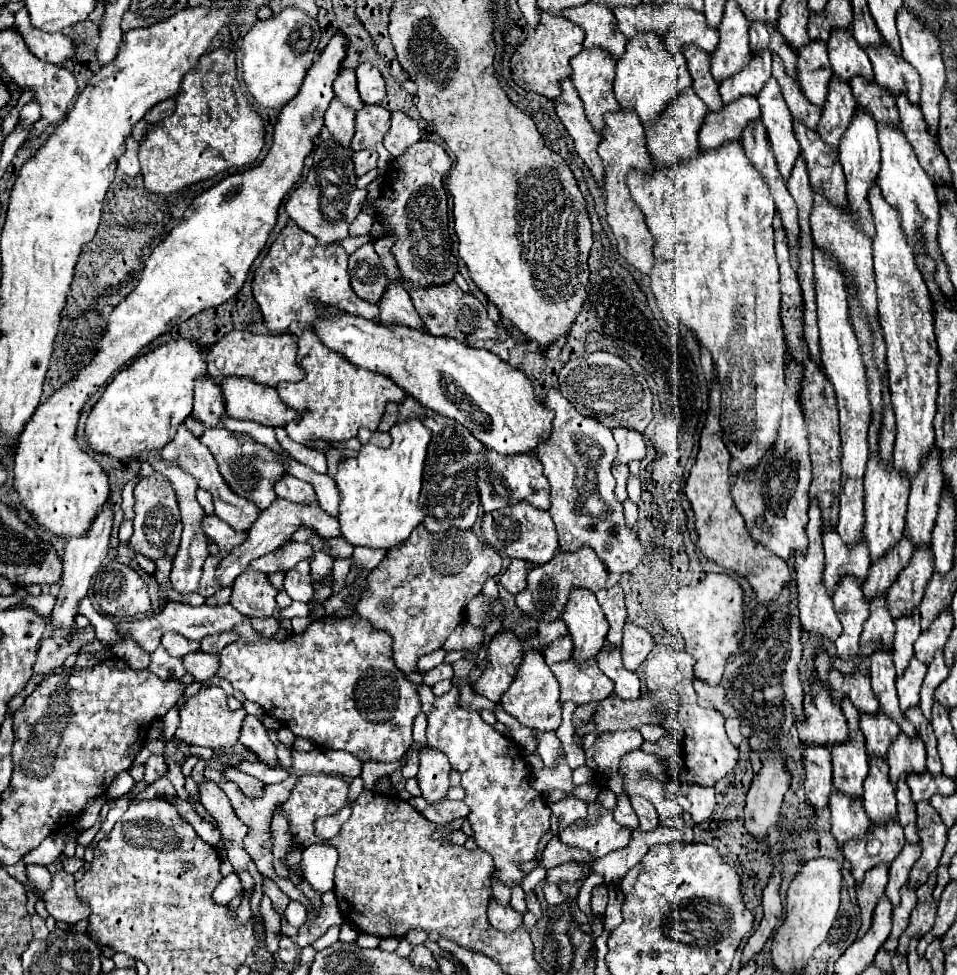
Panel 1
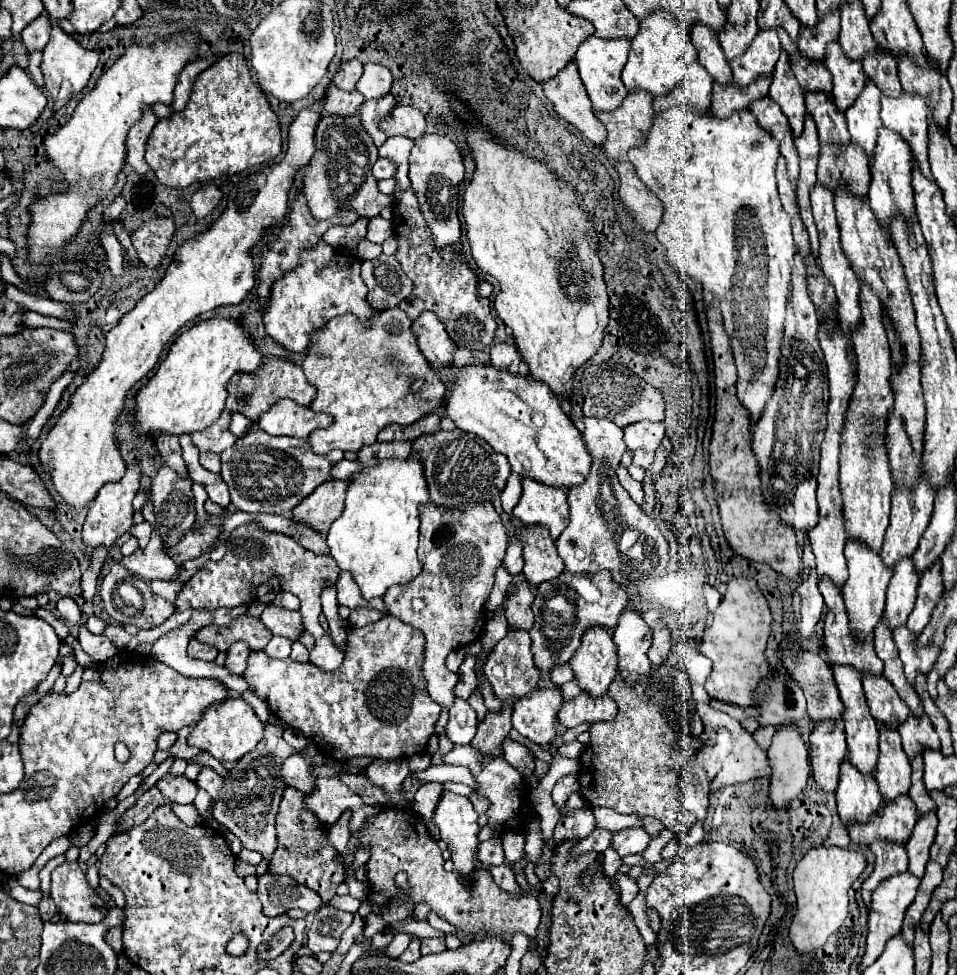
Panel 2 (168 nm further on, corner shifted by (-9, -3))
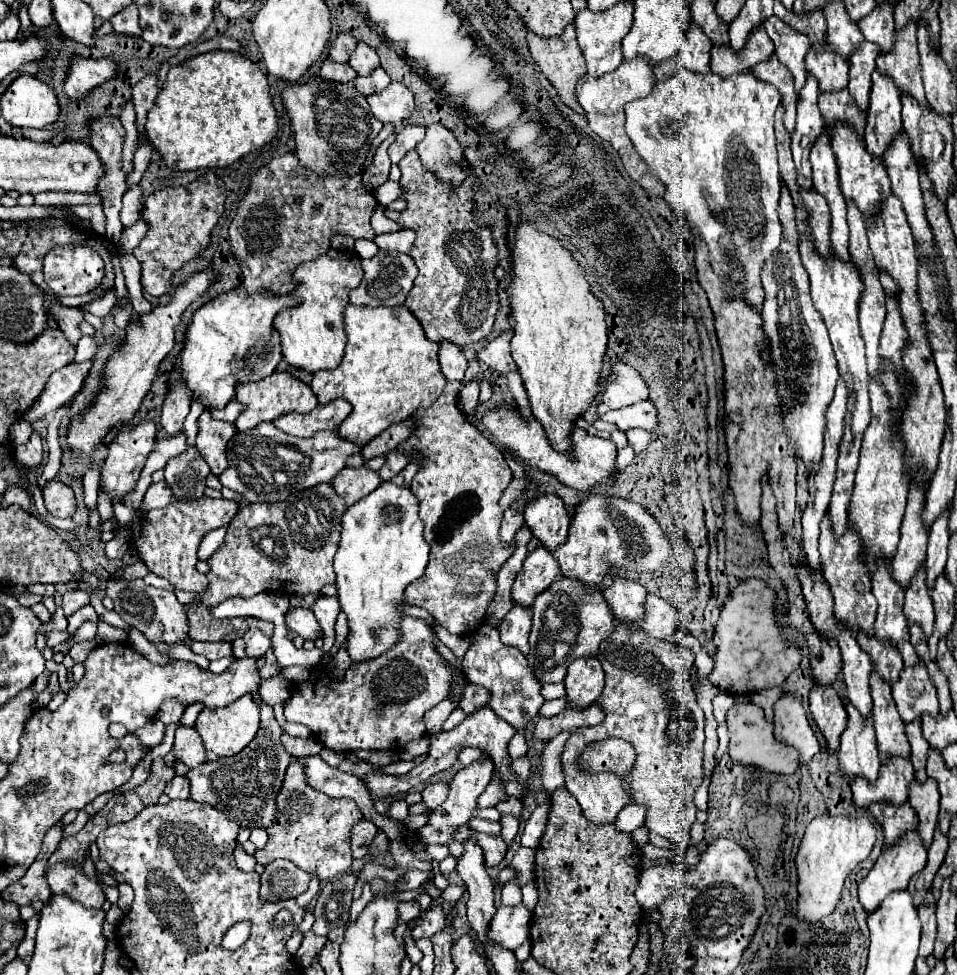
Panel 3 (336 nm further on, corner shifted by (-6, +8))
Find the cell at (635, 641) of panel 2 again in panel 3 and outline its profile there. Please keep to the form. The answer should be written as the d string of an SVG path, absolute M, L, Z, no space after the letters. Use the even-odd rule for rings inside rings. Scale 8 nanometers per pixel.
M614 575L610 587L604 589L604 599L620 621L632 621L640 627L646 599L646 589L640 583Z

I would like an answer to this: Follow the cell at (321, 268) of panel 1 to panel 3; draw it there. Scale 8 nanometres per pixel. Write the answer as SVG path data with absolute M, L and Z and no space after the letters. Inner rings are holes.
M330 249L314 261L298 265L294 271L294 281L300 285L292 293L300 295L304 301L298 307L282 311L274 319L274 327L282 337L284 361L290 367L316 373L320 369L336 369L340 365L346 347L342 309L348 305L348 293L360 285L362 273L360 257L356 253L336 249Z

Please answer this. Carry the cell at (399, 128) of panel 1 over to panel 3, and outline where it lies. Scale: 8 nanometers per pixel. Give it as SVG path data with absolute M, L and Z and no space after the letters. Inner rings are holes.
M392 81L384 91L372 93L368 99L368 105L372 113L382 123L394 123L400 127L414 111L414 95L412 91L398 81Z

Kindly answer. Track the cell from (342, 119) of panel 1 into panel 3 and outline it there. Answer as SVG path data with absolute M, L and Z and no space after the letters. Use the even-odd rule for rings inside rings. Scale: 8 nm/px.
M324 59L322 63L322 69L320 69L320 75L324 79L330 79L330 81L340 81L340 83L350 83L354 81L356 73L354 69L350 69L350 65L342 65L342 63L336 63L336 61L330 61L330 59Z

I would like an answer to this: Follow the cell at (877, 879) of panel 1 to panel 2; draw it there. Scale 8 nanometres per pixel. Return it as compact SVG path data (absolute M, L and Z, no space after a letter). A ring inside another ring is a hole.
M873 842L871 852L875 854L875 868L871 872L871 876L863 882L861 886L861 894L863 894L863 902L869 908L871 904L871 894L873 890L887 880L887 876L893 874L901 874L907 870L907 852L905 846L899 844L885 844L885 842Z

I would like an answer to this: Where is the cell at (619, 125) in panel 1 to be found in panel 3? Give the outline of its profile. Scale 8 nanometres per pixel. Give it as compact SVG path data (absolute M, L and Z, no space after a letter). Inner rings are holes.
M638 57L638 61L622 61L622 65L616 71L606 73L606 77L590 77L588 73L582 75L582 81L578 83L578 103L582 105L582 109L586 111L586 121L588 127L604 141L608 141L620 155L622 165L626 169L626 173L648 193L654 195L664 195L664 185L662 181L658 181L656 175L650 173L650 169L646 167L646 163L638 157L638 153L632 147L630 137L624 131L624 105L632 99L640 99L646 97L650 93L650 89L654 87L656 79L654 73L650 69L650 65L646 65L646 61L642 61L642 57Z

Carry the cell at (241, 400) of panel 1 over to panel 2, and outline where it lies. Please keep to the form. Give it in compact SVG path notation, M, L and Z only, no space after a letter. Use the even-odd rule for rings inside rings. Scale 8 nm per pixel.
M277 400L271 412L257 418L257 426L271 436L307 438L315 428L325 428L333 422L329 414L317 414L311 408L301 408L293 400Z

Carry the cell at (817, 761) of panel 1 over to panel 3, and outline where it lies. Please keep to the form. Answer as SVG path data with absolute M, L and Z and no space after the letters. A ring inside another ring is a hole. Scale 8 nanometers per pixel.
M814 683L810 689L810 711L828 741L828 749L836 751L840 745L840 735L846 729L848 713L832 685Z

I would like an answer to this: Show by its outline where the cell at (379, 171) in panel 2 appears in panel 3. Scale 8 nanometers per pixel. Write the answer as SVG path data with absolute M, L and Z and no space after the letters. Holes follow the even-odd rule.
M406 125L404 129L400 129L396 133L394 143L388 149L392 163L400 163L400 159L422 141L424 133L426 133L426 127L422 127L422 125Z

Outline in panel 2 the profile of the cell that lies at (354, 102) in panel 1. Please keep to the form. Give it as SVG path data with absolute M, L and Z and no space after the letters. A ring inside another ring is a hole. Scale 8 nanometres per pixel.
M359 60L345 62L345 64L341 64L339 72L333 76L333 84L345 92L353 92L361 74L363 74L363 64Z

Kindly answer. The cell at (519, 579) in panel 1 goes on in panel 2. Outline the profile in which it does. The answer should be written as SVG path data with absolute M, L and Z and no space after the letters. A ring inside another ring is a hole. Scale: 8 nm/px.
M527 580L513 584L513 590L509 592L505 602L505 616L509 616L507 618L509 626L521 630L529 630L533 626L533 612L531 612L533 600L535 600L533 588L527 584Z

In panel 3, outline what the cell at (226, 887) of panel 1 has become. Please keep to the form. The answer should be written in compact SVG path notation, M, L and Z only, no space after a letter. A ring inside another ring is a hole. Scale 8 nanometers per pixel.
M240 845L236 847L236 851L234 851L234 857L236 857L236 863L238 863L238 869L242 869L245 872L252 872L256 867L256 859L254 857L250 857Z

